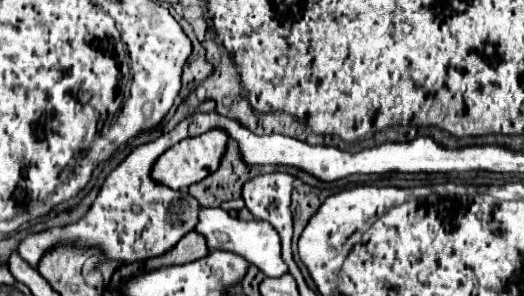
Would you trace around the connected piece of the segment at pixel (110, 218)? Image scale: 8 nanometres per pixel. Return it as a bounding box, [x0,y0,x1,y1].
[18,113,240,269]

